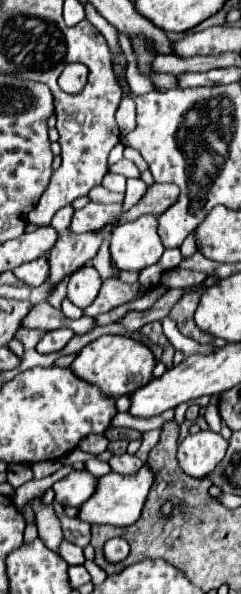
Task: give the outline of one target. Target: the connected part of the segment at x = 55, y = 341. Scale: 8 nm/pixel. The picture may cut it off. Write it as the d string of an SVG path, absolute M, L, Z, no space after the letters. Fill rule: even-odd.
M58 329L58 331L50 331L42 337L42 341L38 343L38 353L54 353L54 351L62 351L66 347L66 343L74 337L72 329Z

